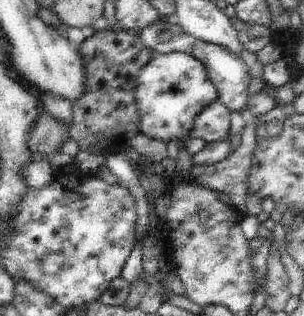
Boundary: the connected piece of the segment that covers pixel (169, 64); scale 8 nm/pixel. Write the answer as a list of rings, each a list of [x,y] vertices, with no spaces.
[[[183,52],[153,56],[151,62],[139,72],[135,86],[135,104],[141,120],[139,132],[163,142],[169,142],[171,138],[183,140],[183,136],[191,132],[195,116],[201,114],[205,106],[215,102],[217,96],[215,84],[207,78],[207,70],[197,58]]]

